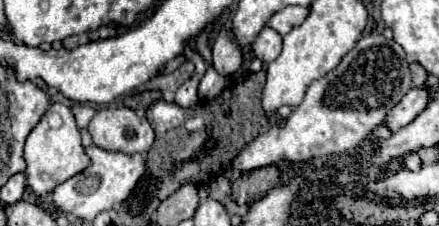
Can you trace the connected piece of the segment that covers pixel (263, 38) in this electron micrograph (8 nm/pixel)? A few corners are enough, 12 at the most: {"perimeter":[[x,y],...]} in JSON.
{"perimeter":[[266,26],[252,50],[262,62],[282,52],[282,36]]}

